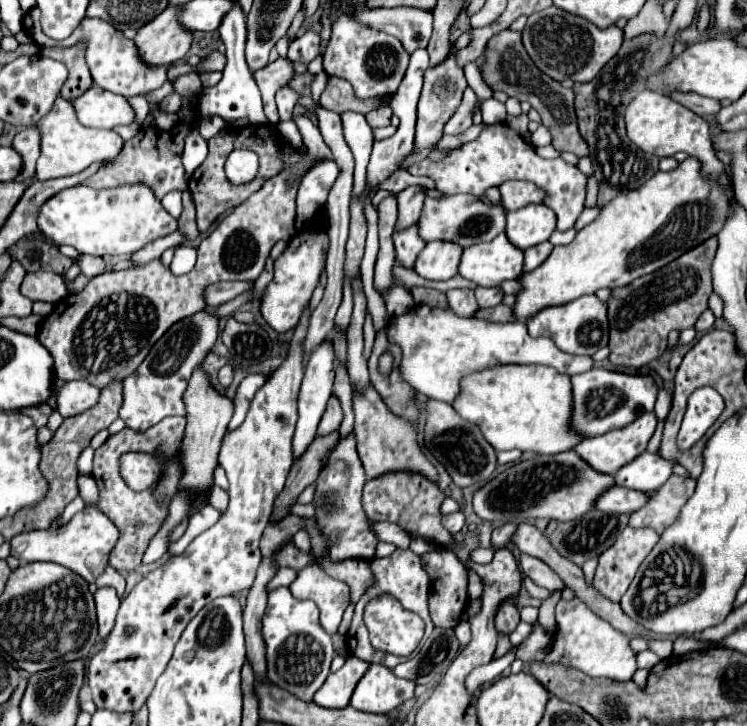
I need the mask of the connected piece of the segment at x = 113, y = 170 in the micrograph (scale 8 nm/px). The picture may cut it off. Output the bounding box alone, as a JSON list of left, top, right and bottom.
[82,117,196,199]

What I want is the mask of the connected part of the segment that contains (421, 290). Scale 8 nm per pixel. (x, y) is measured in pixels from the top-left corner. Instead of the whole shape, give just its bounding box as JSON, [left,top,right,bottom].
[408,287,448,307]

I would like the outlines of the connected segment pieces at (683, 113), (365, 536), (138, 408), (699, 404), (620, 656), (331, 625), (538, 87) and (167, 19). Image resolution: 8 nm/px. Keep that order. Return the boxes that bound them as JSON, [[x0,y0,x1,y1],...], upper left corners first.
[[624,91,724,177],[316,435,378,561],[120,311,218,431],[678,387,722,451],[544,599,636,681],[290,563,350,635],[482,29,588,157],[132,5,192,67]]

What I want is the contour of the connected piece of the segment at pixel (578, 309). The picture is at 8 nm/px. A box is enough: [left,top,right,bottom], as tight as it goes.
[526,295,608,355]

